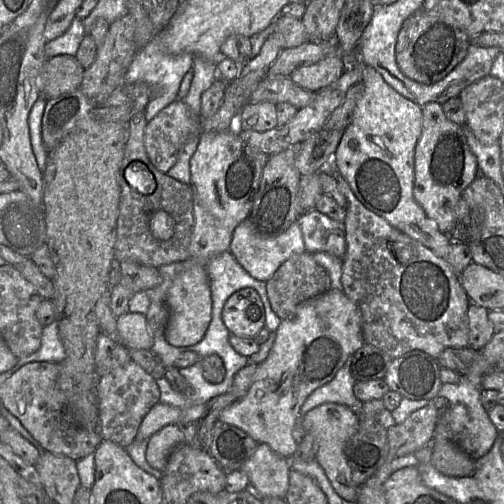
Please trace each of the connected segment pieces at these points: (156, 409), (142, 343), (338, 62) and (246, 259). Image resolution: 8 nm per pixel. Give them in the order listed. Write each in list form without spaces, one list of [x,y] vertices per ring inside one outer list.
[[[163,403],[154,405],[142,420],[135,440],[148,440],[154,433],[169,424],[178,422],[199,422],[206,410],[206,404],[178,408]]]
[[[129,311],[121,315],[117,318],[117,330],[126,348],[151,350],[154,338],[144,314]]]
[[[339,51],[332,52],[316,63],[298,67],[289,78],[299,87],[316,93],[338,80],[345,67],[345,57]]]
[[[246,218],[235,228],[229,251],[252,277],[265,282],[289,257],[303,253],[306,248],[300,225],[296,221],[279,235],[265,236],[257,232],[252,222]]]

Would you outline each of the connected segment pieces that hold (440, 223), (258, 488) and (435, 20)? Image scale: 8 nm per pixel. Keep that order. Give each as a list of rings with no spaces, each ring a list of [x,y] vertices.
[[[430,102],[422,107],[422,134],[414,154],[413,196],[426,215],[445,234],[449,234],[457,222],[455,206],[462,192],[477,175],[481,175],[464,131],[464,126],[450,121],[445,116],[442,104]]]
[[[258,444],[254,454],[238,471],[245,473],[252,491],[261,499],[285,498],[289,488],[290,461],[267,444]]]
[[[419,9],[402,24],[396,41],[396,61],[402,73],[422,83],[434,84],[447,76],[466,57],[471,38],[455,24]]]

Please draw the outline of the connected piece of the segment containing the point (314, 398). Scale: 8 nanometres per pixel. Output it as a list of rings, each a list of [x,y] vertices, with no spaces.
[[[349,357],[328,383],[315,389],[306,398],[300,410],[301,417],[311,409],[327,402],[343,404],[355,411],[360,411],[363,403],[353,393],[355,383],[350,371]]]

